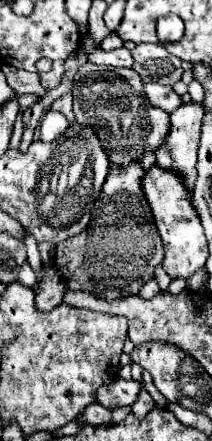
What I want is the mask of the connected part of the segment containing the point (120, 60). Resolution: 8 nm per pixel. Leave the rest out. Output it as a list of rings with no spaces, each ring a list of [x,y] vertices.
[[[120,47],[114,51],[94,49],[92,53],[88,53],[88,61],[96,63],[96,65],[106,65],[106,67],[132,67],[132,63],[134,63],[134,59],[126,47]]]

